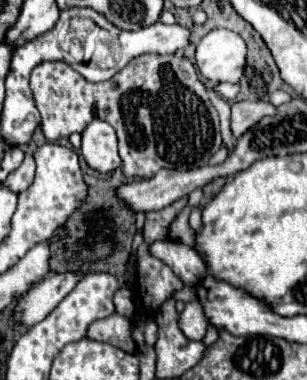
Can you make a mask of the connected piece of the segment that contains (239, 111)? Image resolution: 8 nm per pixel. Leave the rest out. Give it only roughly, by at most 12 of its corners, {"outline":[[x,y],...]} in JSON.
{"outline":[[262,101],[232,105],[232,131],[242,137],[276,107]]}

